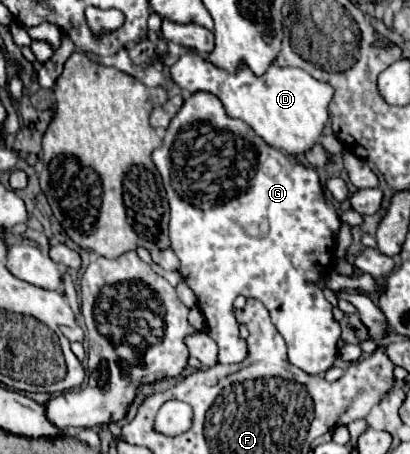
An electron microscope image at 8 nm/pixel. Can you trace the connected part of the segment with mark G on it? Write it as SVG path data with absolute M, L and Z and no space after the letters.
M196 91L196 93L190 93L186 99L184 99L184 105L182 109L172 117L168 129L166 129L166 137L164 137L164 143L152 153L152 159L156 163L156 169L160 171L162 175L162 181L164 181L164 189L166 189L166 197L170 201L170 225L168 225L168 235L170 235L170 247L174 249L176 257L180 259L180 275L182 279L188 283L188 287L194 291L196 299L200 301L198 307L200 311L204 313L206 317L206 333L216 341L218 345L218 361L222 364L234 364L242 362L247 356L247 343L245 339L242 339L238 335L238 325L232 317L232 303L238 295L244 295L244 297L254 297L254 299L260 299L266 309L270 309L270 317L272 317L272 323L274 327L278 329L278 333L284 337L286 341L286 347L288 347L288 359L292 365L300 367L302 371L310 373L310 375L318 375L318 373L326 373L334 361L336 361L336 353L338 353L338 337L340 337L340 325L338 321L334 319L332 315L332 305L328 303L328 299L324 297L322 293L322 285L324 285L324 279L326 279L326 273L330 269L330 263L332 263L332 253L334 253L334 241L336 241L336 233L342 225L334 205L326 203L324 199L324 187L320 183L320 177L316 173L314 167L306 167L298 161L292 161L288 159L282 151L270 147L260 135L256 135L256 131L244 123L242 119L234 119L226 113L222 101L212 95L212 93L206 93L206 91Z

